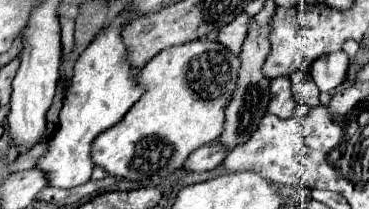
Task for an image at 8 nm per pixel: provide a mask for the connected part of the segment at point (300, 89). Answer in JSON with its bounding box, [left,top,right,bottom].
[292,71,320,107]

